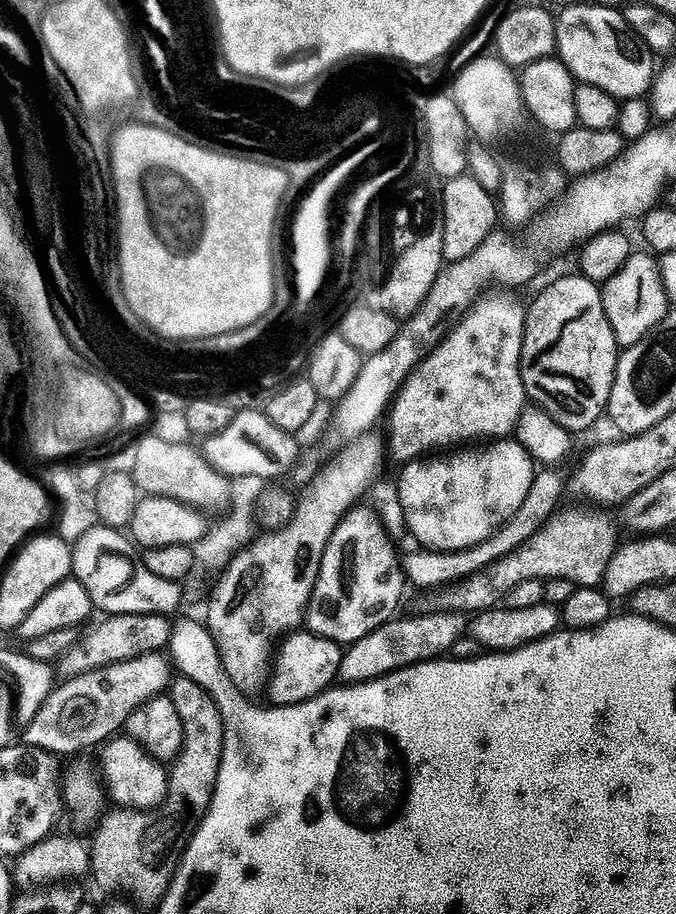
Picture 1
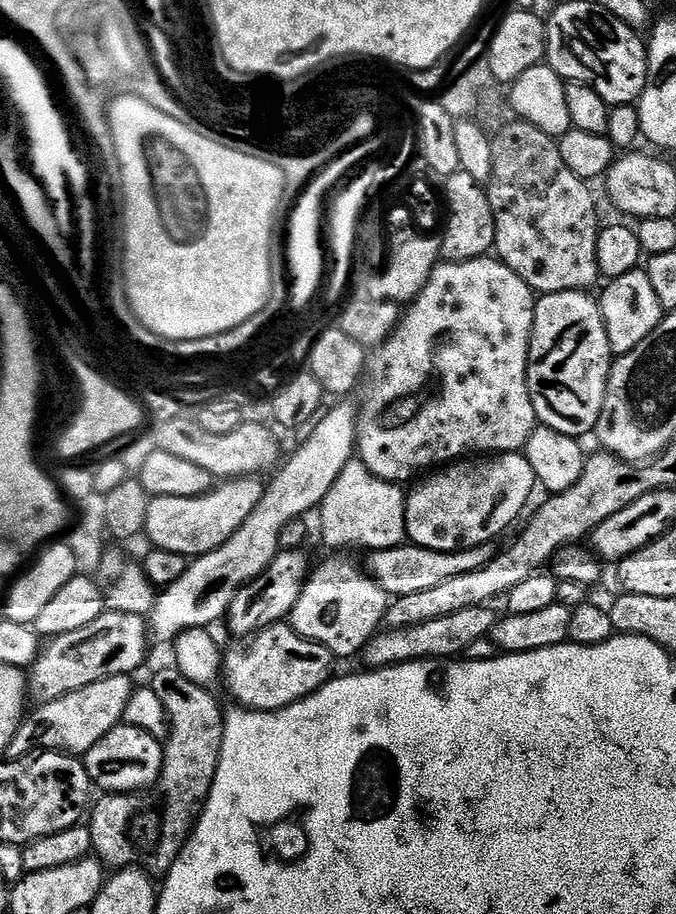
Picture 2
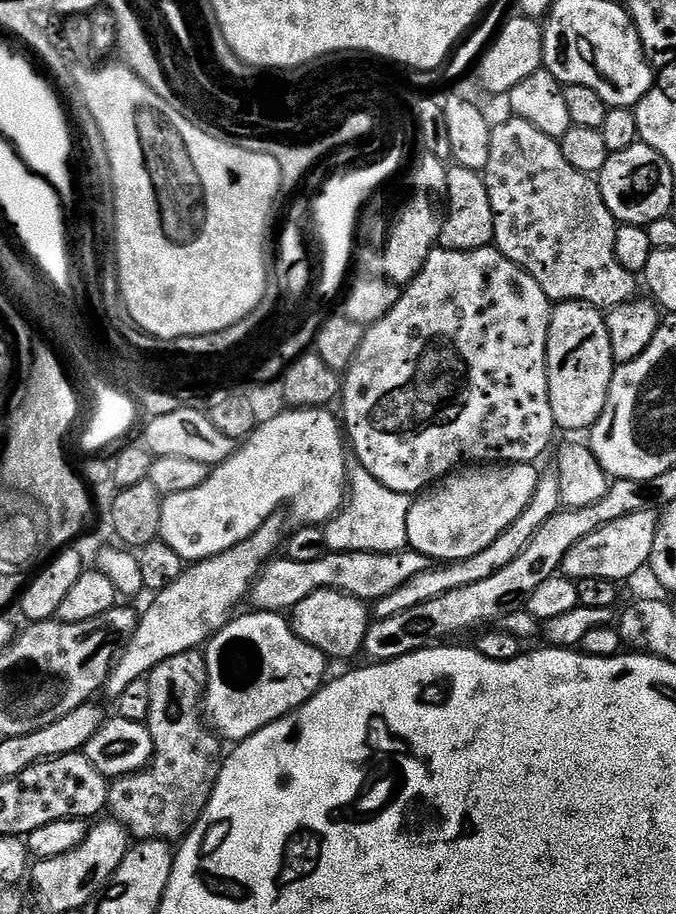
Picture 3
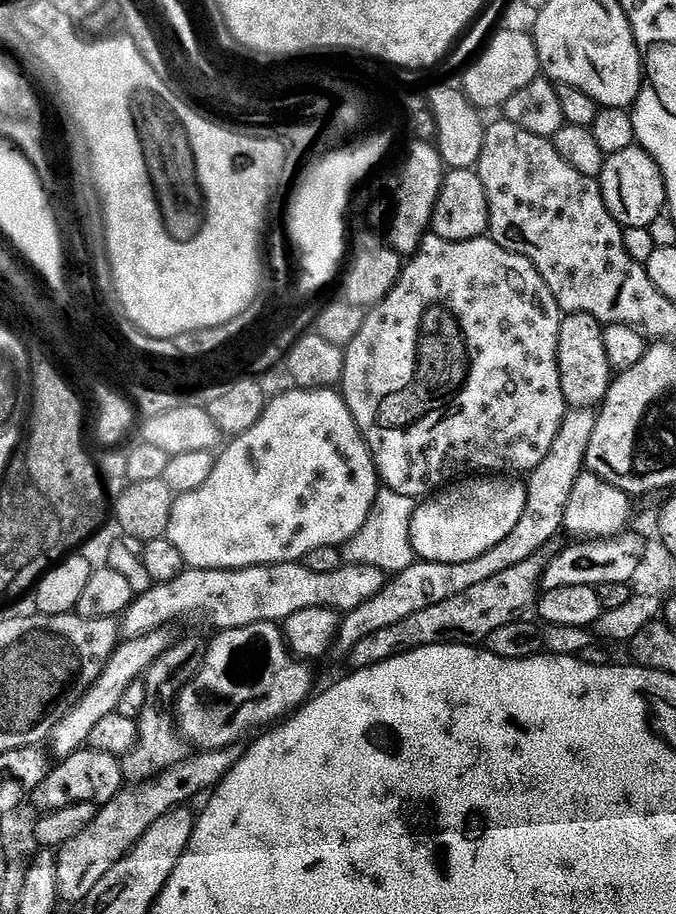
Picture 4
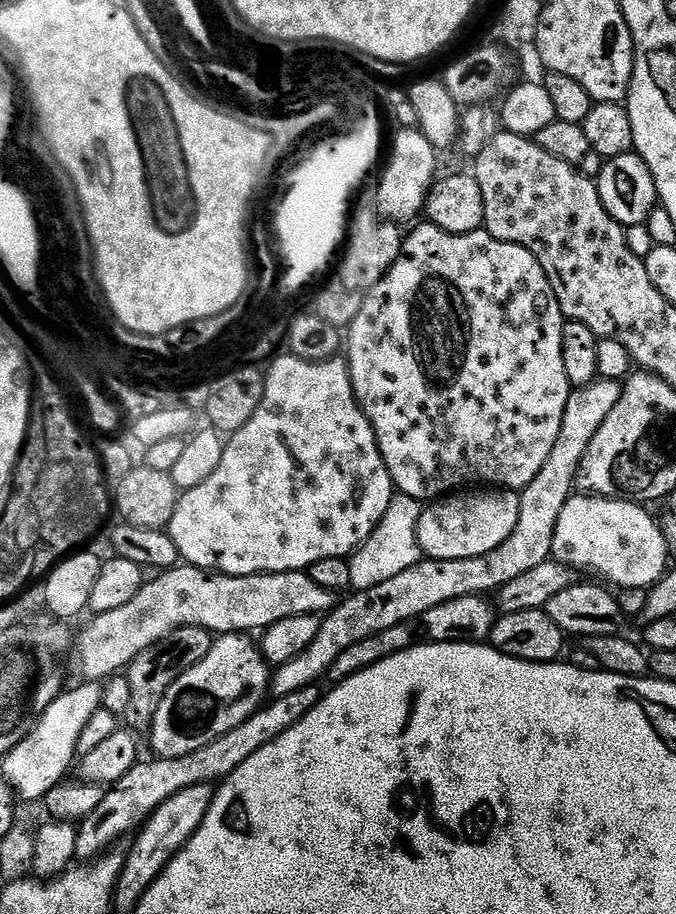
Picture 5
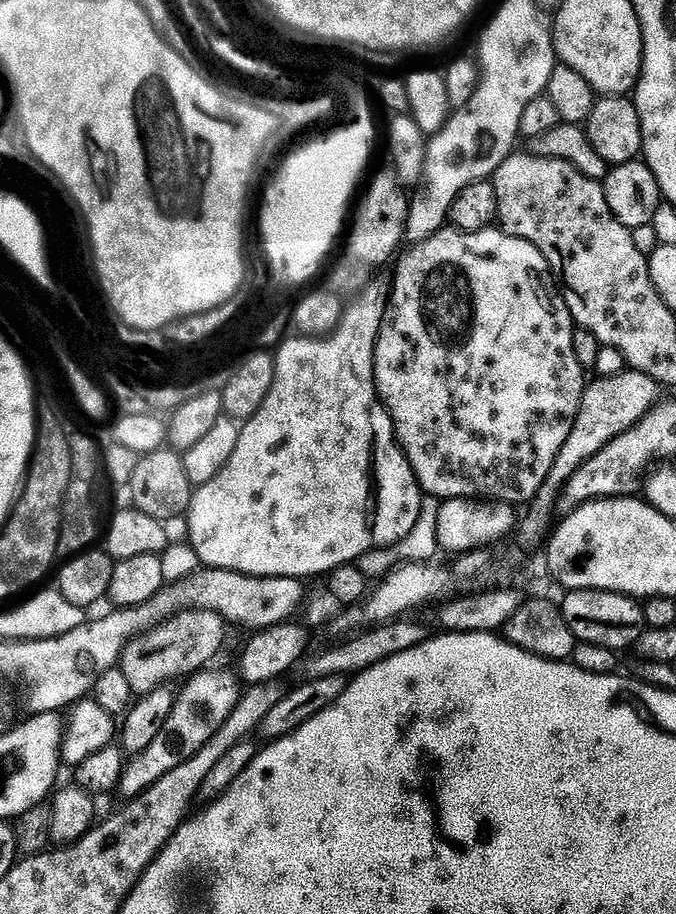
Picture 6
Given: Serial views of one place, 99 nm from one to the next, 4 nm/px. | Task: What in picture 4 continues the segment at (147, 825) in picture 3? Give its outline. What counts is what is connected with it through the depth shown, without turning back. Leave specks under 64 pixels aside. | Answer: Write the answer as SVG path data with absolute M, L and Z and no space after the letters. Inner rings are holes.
M196 636L190 637L189 640L180 640L177 644L175 641L144 673L142 681L145 686L145 704L139 712L136 725L140 737L136 740L135 748L123 761L124 771L129 781L143 782L153 779L167 768L181 764L186 758L186 752L184 752L186 744L174 723L170 705L178 695L178 686L189 683L199 672L201 664L204 663L205 651L205 641L200 641Z

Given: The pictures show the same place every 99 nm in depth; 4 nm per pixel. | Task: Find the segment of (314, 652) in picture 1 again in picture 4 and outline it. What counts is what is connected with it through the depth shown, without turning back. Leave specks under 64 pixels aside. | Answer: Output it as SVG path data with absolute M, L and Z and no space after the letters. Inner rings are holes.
M259 623L244 625L241 628L228 628L224 631L217 631L212 644L207 645L204 653L204 663L201 664L199 672L192 677L191 681L179 689L178 695L174 701L174 723L183 739L189 745L197 744L197 749L211 750L213 748L229 748L232 744L243 741L247 732L252 732L255 728L263 729L265 726L272 726L282 717L291 714L301 707L313 695L312 672L307 668L309 666L303 659L297 658L291 648L288 647L284 634L279 623Z

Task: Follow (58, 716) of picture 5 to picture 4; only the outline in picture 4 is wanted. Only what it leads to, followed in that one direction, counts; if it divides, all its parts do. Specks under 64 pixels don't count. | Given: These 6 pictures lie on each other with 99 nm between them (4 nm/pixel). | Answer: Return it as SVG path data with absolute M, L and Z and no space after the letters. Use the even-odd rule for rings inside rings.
M159 630L148 635L125 639L117 647L116 653L104 667L100 677L90 686L88 693L60 719L58 726L53 730L50 742L53 743L52 748L57 752L57 757L63 758L74 754L79 748L88 744L94 726L98 726L98 722L102 722L102 718L111 716L117 711L126 688L131 683L139 681L148 671L148 667L170 647L170 639L168 640L166 633L168 632Z

